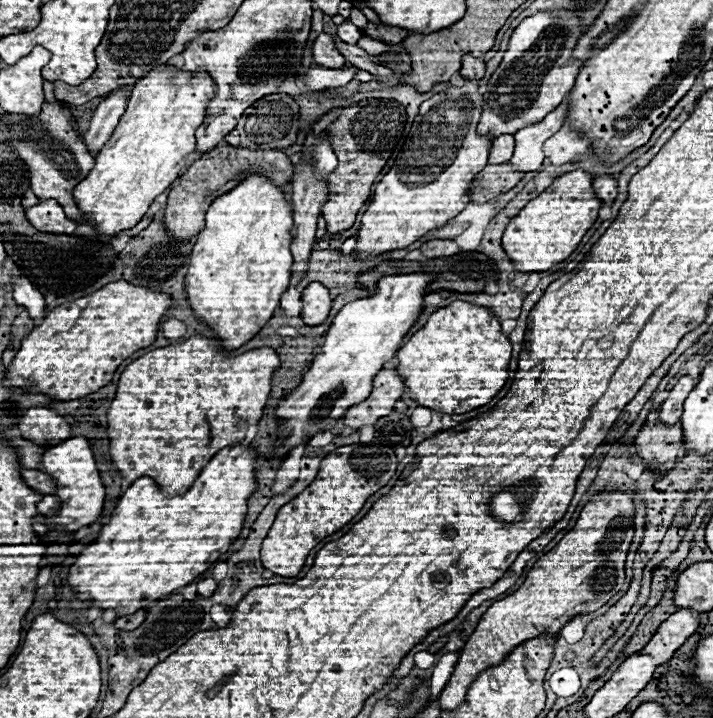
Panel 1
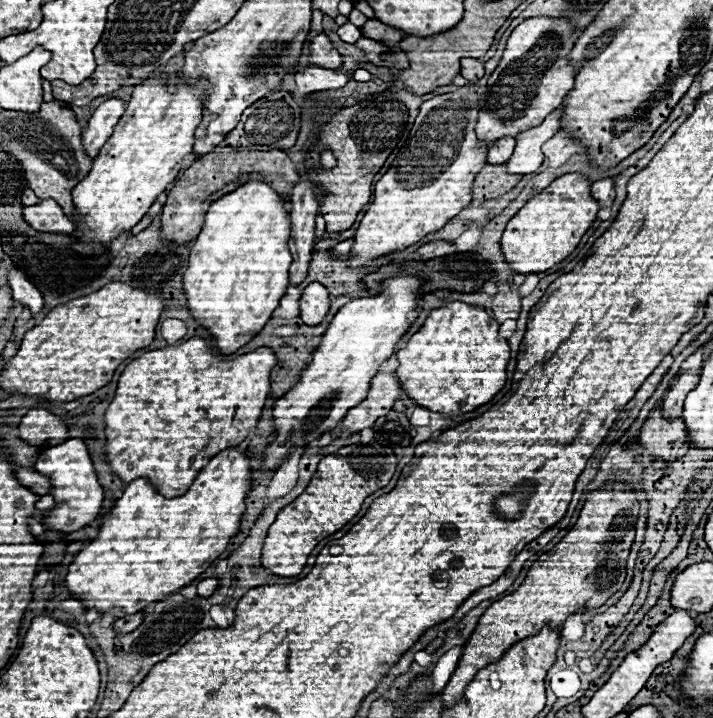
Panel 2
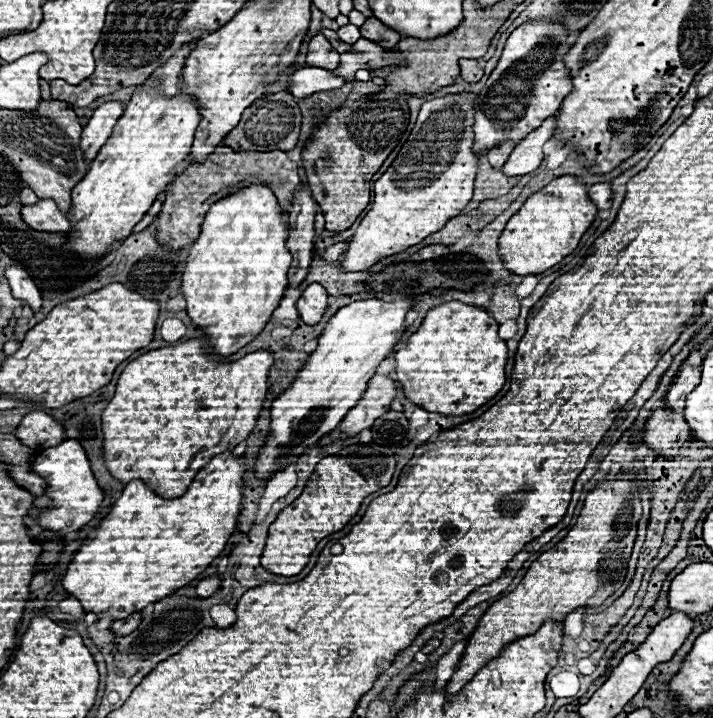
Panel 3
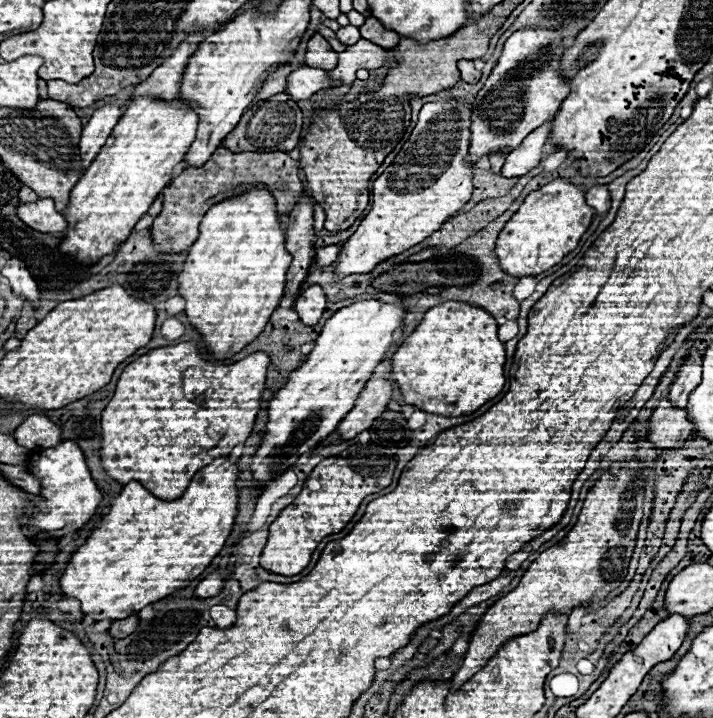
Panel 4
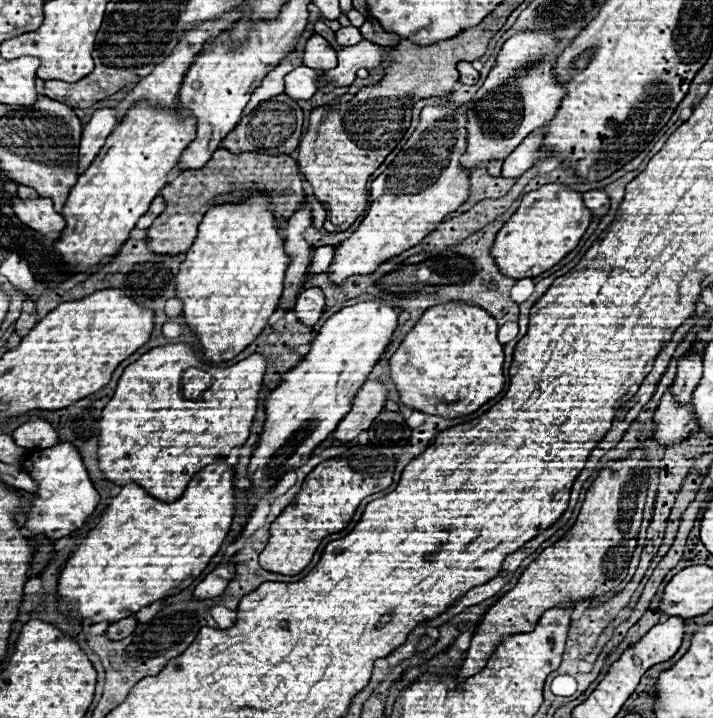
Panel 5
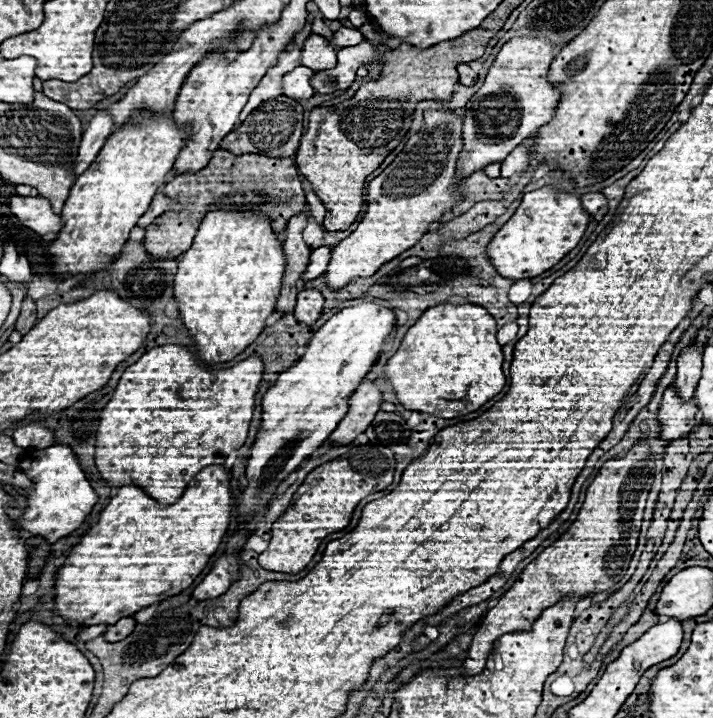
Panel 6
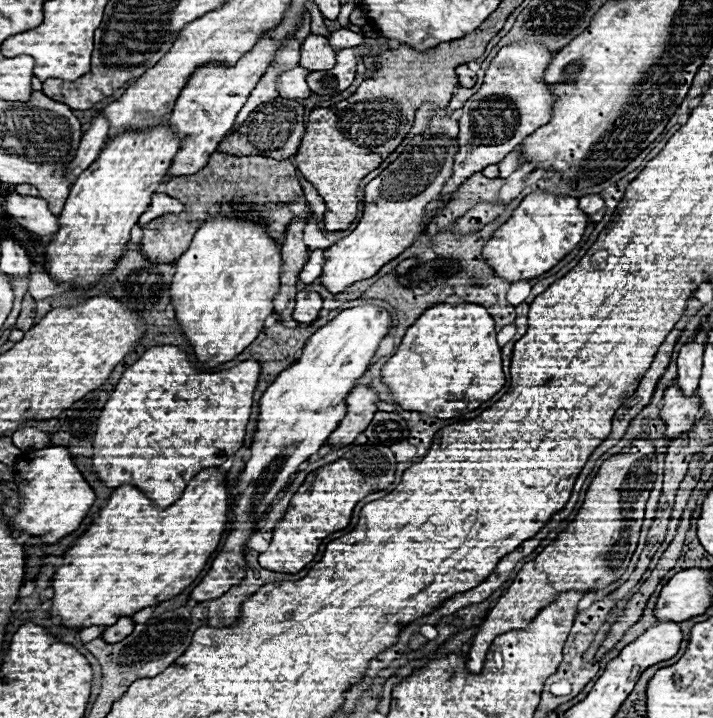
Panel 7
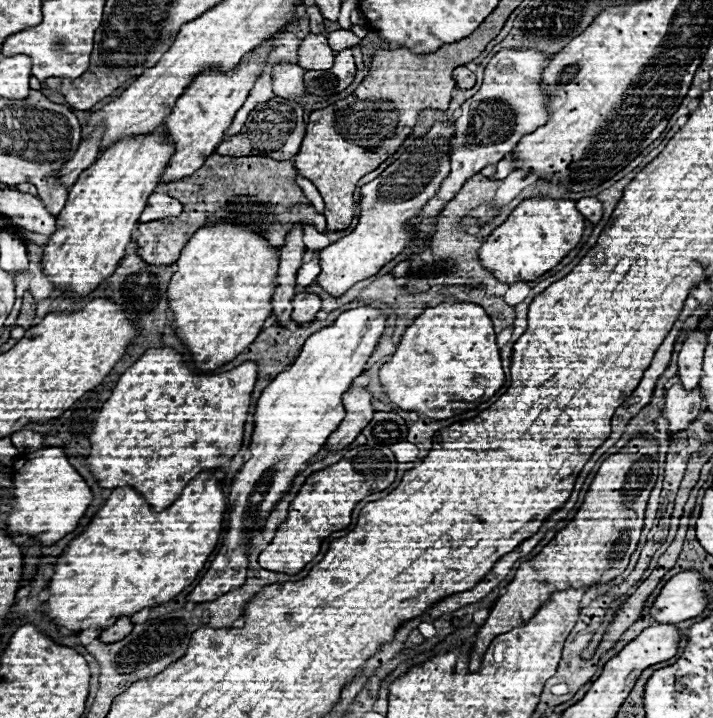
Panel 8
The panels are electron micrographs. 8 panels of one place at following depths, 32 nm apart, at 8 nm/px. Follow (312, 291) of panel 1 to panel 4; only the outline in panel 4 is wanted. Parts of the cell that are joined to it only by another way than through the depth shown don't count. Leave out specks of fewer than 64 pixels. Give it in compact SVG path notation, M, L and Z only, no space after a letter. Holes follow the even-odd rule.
M318 284L308 286L296 300L296 312L306 326L318 324L326 310L326 294Z

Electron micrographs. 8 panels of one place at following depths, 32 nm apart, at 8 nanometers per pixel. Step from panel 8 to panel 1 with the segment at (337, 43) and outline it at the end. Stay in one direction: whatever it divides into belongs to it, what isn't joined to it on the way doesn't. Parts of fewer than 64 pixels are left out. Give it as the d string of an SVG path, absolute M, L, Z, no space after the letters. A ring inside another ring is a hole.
M342 22L340 26L338 26L338 32L336 32L336 36L342 40L342 42L346 42L346 44L356 44L358 40L360 40L360 36L362 36L362 30L358 28L358 26L354 26L352 22Z

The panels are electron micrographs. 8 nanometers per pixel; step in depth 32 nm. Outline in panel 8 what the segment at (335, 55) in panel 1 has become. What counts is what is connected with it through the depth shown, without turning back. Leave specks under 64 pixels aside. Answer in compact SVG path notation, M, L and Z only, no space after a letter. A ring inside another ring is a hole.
M308 34L298 48L298 66L306 70L328 70L334 66L334 52L326 36Z

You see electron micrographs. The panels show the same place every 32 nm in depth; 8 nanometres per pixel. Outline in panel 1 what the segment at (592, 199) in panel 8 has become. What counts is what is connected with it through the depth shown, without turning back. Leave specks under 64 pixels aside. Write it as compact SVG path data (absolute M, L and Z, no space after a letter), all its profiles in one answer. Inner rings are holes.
M604 174L596 178L596 192L604 196L604 204L610 206L612 200L618 196L618 178L614 174Z

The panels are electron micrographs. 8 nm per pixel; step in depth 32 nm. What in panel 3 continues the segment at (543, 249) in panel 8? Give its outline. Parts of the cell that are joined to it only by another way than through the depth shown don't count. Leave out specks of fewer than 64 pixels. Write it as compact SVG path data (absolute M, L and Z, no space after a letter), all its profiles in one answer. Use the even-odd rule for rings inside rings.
M560 176L552 180L540 192L532 194L508 220L498 240L498 252L504 256L504 266L518 276L546 272L576 250L582 234L592 226L596 212L598 208L590 202L586 184L582 184L578 176Z

